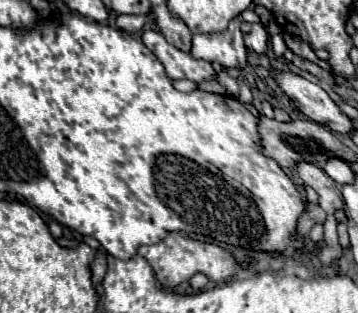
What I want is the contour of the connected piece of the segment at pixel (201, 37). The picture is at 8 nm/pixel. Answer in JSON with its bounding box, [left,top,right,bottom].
[192,18,246,68]

